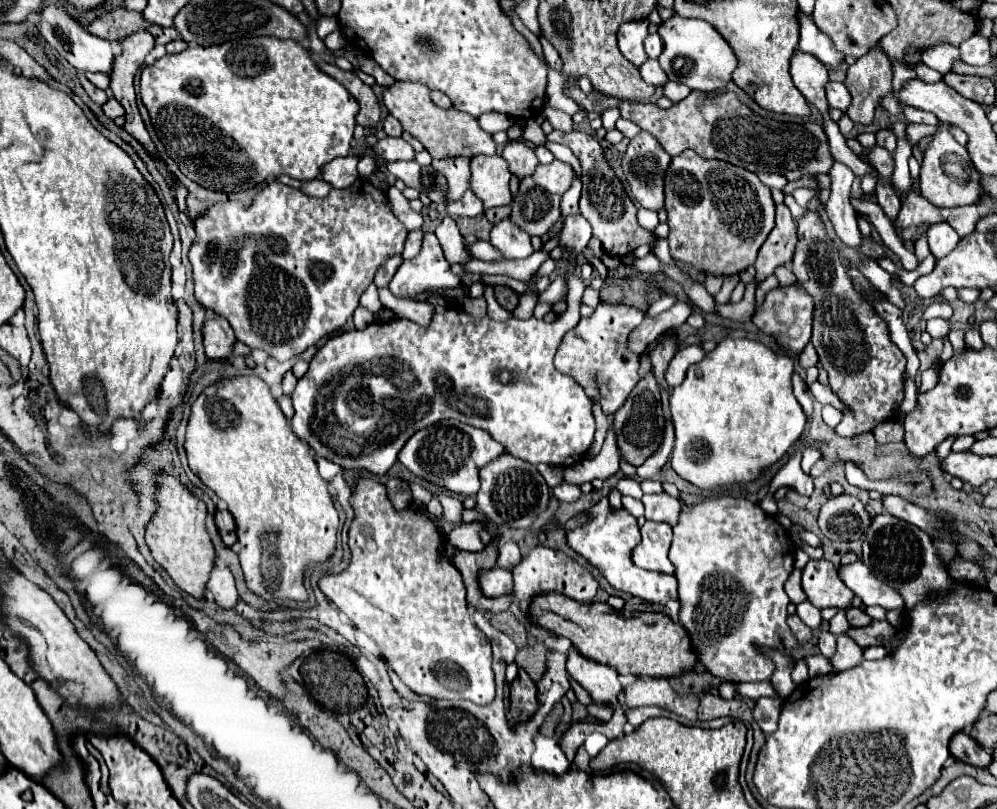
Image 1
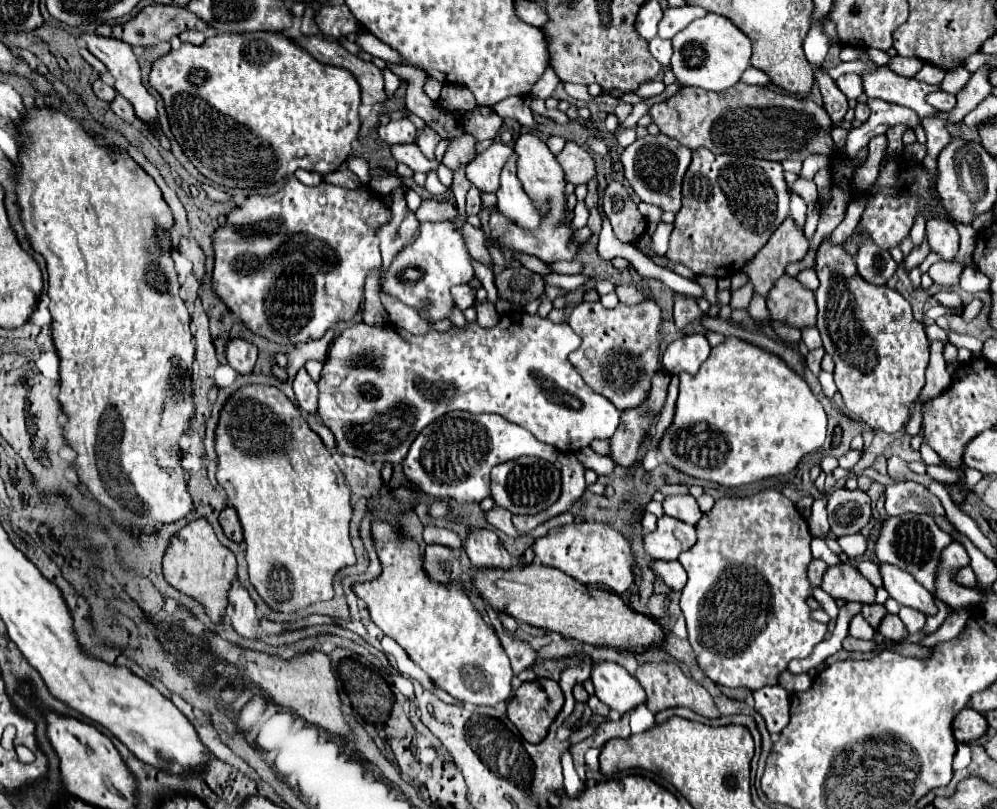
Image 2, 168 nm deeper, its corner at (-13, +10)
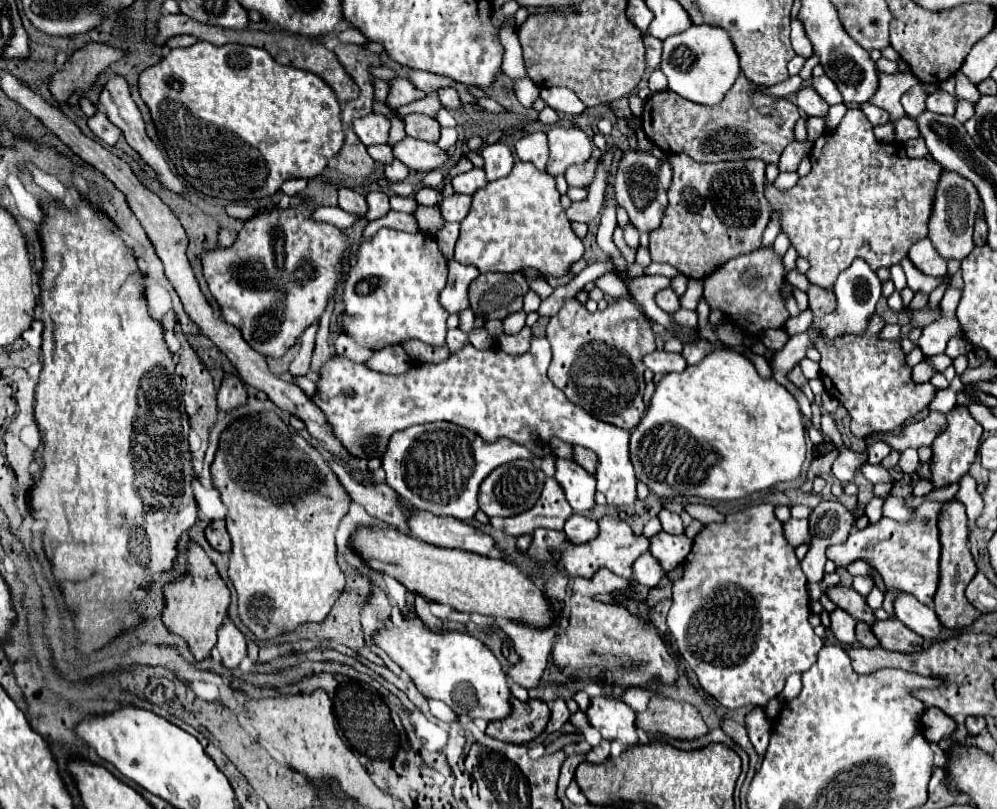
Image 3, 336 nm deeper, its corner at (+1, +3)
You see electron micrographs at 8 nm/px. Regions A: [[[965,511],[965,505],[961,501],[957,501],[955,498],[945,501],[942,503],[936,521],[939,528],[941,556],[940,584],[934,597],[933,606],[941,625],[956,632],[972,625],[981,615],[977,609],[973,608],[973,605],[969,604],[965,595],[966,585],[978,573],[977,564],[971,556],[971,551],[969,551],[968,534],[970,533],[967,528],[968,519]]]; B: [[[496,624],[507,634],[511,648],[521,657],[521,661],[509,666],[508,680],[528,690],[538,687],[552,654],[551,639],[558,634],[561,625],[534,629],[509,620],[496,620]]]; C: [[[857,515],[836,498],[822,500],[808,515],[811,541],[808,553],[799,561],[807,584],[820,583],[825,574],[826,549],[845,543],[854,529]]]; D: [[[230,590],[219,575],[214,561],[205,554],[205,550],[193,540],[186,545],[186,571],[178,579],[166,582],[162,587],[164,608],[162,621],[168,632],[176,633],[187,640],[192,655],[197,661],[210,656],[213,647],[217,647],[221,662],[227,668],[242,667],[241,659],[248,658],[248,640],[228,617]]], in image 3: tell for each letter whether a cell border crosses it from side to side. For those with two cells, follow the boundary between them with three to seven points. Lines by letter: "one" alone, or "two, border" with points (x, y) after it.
A: one
B: one
C: one
D: two, border (226, 617), (217, 629), (216, 646)

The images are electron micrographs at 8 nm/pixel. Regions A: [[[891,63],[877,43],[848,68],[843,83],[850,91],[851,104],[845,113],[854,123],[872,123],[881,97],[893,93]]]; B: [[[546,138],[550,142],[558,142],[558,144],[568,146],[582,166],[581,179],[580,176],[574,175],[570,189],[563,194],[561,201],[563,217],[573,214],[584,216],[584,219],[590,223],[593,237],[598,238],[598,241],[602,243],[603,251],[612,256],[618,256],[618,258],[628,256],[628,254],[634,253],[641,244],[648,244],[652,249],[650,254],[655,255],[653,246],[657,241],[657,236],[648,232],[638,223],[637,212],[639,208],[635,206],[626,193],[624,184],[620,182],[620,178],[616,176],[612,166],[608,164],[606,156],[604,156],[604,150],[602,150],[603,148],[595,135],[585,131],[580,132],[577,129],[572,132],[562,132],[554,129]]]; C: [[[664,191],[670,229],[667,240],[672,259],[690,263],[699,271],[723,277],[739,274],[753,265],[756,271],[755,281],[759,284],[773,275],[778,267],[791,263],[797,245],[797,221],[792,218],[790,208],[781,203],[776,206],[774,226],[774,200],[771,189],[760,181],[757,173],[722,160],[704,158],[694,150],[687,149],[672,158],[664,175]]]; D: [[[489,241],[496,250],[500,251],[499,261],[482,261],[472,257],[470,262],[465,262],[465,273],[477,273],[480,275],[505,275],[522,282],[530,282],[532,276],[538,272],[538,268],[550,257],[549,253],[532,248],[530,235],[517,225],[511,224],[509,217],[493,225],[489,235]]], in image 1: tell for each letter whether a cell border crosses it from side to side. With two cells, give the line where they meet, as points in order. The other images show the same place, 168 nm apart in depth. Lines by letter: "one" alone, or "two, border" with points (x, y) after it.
A: one
B: two, border (581, 179), (578, 200), (579, 213)
C: two, border (775, 227), (769, 232), (757, 251), (753, 265)
D: two, border (535, 251), (523, 259), (501, 258)

